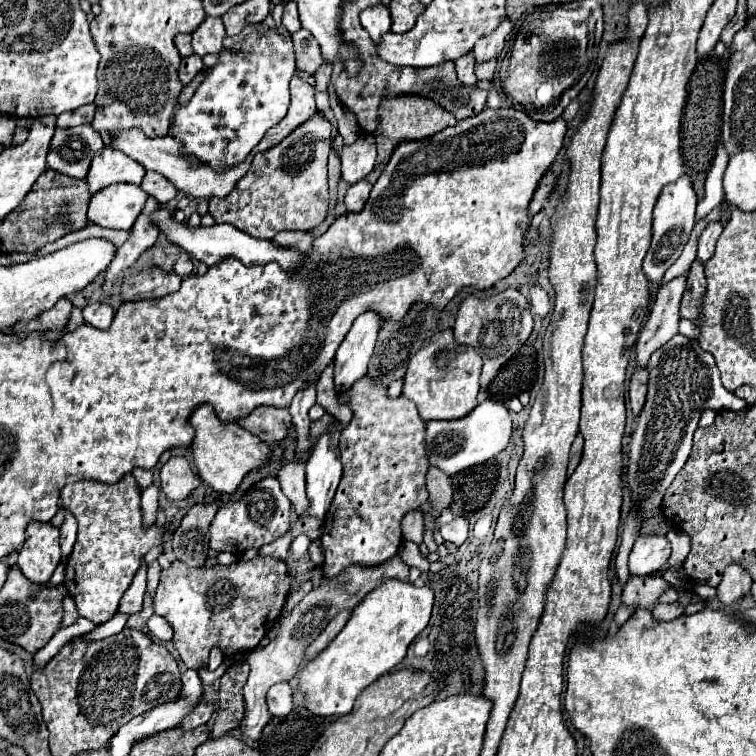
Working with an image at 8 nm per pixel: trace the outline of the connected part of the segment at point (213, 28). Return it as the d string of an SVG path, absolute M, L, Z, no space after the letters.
M208 18L204 24L200 24L196 28L196 32L192 34L192 48L194 54L204 56L210 54L214 50L222 50L222 40L226 38L226 30L220 18Z

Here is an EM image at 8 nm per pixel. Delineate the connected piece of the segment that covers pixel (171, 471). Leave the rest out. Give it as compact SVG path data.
M170 458L160 470L160 487L168 500L184 500L204 482L196 472L192 472L186 458Z

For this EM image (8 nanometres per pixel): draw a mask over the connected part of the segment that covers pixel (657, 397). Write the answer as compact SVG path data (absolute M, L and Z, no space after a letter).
M676 334L670 344L664 344L658 352L654 352L648 372L648 400L632 432L632 442L628 444L630 464L626 474L632 500L636 500L634 504L646 512L652 508L660 510L660 496L688 462L700 412L708 408L742 410L746 406L744 400L722 386L714 358L704 352L696 340L682 334Z

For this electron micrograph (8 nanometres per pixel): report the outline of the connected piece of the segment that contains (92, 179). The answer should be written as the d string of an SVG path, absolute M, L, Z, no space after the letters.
M104 148L94 156L86 184L90 186L90 192L98 192L110 184L128 182L140 186L146 170L132 158L128 158L124 152L114 152L112 148Z

